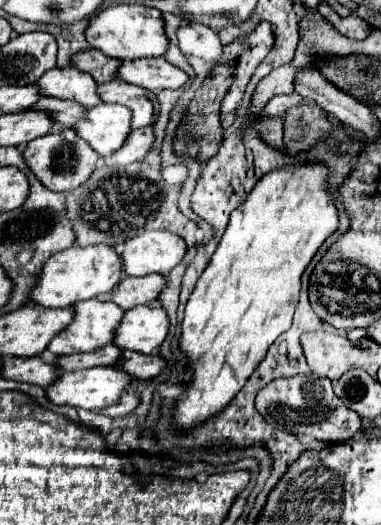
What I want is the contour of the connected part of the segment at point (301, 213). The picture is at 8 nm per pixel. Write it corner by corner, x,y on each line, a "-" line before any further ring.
293,160
279,170
267,172
247,194
245,202
231,212
229,226
185,306
179,346
191,358
193,380
177,398
175,422
179,428
191,428
221,412
235,392
243,388
273,340
289,330
299,304
301,276
323,242
339,228
339,210
329,192
329,174
323,162

